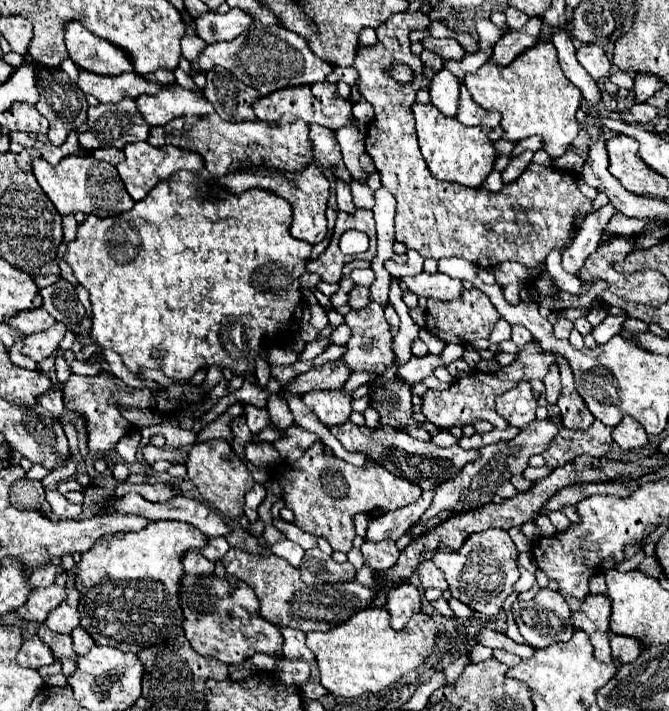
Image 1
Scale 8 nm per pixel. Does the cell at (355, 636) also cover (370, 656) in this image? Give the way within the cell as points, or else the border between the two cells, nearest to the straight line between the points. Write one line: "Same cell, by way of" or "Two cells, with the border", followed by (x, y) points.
Same cell, by way of (360, 649)

